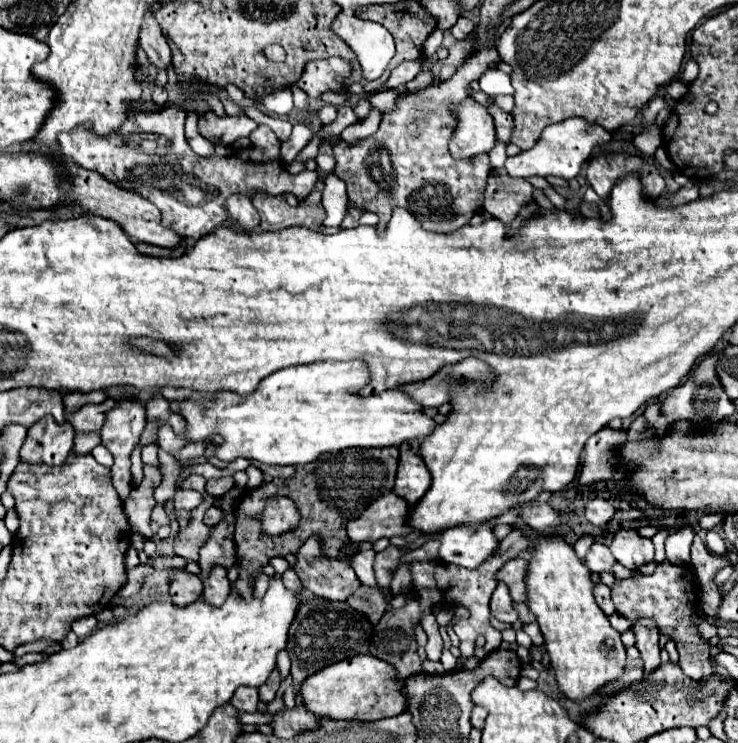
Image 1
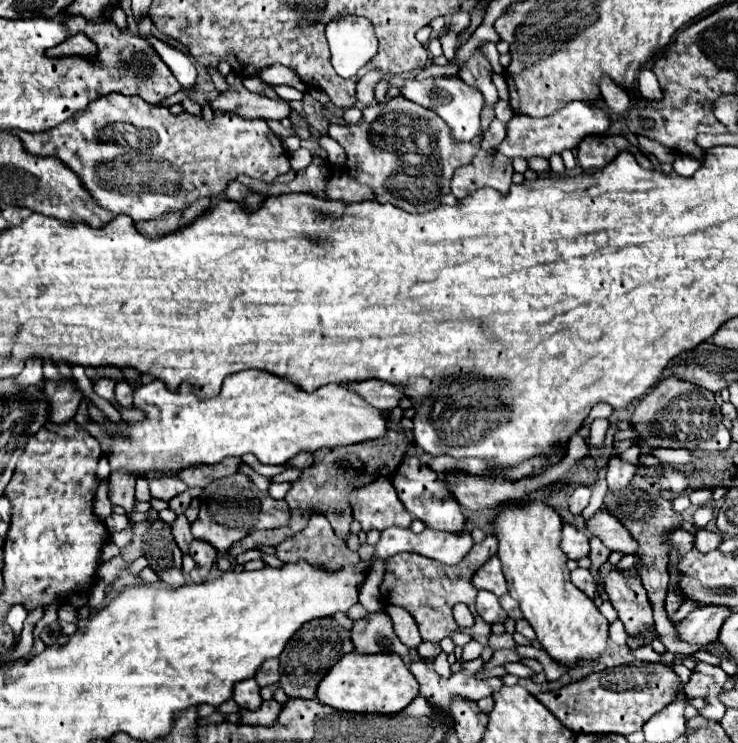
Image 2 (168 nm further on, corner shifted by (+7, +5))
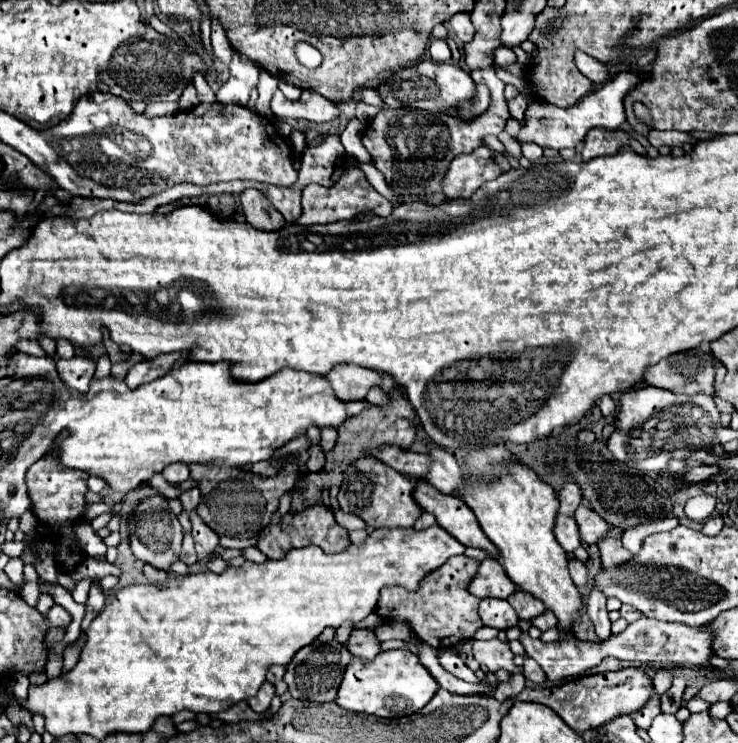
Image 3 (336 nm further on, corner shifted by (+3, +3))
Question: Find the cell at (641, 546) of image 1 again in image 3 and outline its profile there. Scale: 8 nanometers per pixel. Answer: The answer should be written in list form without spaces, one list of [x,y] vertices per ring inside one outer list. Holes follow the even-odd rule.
[[[580,505],[576,515],[574,515],[578,527],[580,527],[580,535],[582,541],[586,543],[600,543],[600,539],[606,539],[608,531],[612,529],[596,511],[592,511],[592,507],[588,505]]]

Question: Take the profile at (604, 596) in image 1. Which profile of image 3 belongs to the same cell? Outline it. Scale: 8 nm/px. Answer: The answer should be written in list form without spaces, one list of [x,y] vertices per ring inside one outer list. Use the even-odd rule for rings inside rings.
[[[570,561],[570,563],[568,563],[568,569],[570,569],[570,577],[572,577],[572,581],[576,583],[576,587],[584,587],[586,581],[588,581],[586,565],[584,565],[582,561]]]

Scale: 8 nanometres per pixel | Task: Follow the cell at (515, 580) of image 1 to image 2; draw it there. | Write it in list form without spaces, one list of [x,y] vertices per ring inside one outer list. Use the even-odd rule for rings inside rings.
[[[492,555],[480,569],[478,573],[472,577],[472,585],[476,589],[484,589],[490,591],[494,595],[504,595],[506,589],[506,581],[504,581],[504,573],[500,569],[500,559],[496,555]]]

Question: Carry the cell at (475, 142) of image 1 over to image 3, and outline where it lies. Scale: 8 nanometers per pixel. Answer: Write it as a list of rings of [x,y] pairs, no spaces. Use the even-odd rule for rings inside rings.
[[[422,61],[414,67],[402,69],[392,77],[392,81],[380,85],[378,89],[388,107],[396,107],[398,101],[404,107],[416,107],[430,113],[446,113],[452,117],[460,115],[458,107],[460,101],[474,101],[478,97],[476,83],[472,81],[468,71],[450,63],[434,63],[434,61]]]

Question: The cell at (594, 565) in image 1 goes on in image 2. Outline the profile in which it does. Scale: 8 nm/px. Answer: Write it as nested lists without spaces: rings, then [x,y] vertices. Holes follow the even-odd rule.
[[[570,523],[562,525],[562,541],[560,541],[560,549],[566,553],[568,559],[578,561],[580,557],[586,557],[590,553],[590,543],[588,537],[584,533],[576,533],[578,529]]]

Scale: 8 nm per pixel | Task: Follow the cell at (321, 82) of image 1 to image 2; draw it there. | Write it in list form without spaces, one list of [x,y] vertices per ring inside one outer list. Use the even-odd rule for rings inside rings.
[[[272,65],[272,67],[266,67],[258,73],[258,77],[264,81],[264,83],[270,83],[270,85],[290,85],[298,91],[306,91],[308,87],[304,85],[304,81],[300,81],[296,77],[296,73],[292,73],[288,67],[282,67],[282,65]]]

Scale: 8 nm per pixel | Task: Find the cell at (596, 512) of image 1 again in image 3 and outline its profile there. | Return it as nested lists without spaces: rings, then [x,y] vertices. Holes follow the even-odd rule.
[[[564,483],[562,491],[558,495],[558,501],[560,501],[560,513],[572,517],[576,513],[576,507],[580,507],[580,503],[582,503],[580,487],[576,483]]]

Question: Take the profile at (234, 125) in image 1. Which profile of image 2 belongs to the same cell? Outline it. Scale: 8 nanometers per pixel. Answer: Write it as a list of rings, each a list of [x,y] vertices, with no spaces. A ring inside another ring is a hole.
[[[231,71],[226,75],[228,89],[212,101],[212,109],[224,109],[228,113],[240,113],[240,117],[260,117],[260,119],[284,119],[290,115],[292,107],[284,99],[268,99],[250,93],[241,83],[242,79]]]

